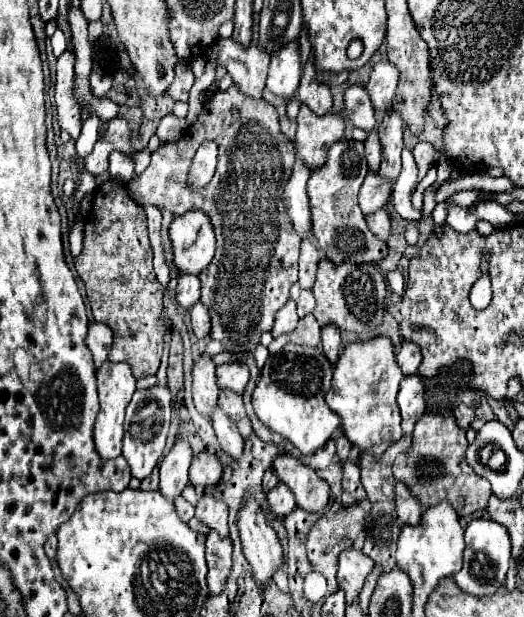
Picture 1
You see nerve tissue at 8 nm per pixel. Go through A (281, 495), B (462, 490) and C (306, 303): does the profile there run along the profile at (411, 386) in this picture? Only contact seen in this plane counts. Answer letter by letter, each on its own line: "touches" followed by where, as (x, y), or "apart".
A: apart
B: touches (417, 420)
C: apart

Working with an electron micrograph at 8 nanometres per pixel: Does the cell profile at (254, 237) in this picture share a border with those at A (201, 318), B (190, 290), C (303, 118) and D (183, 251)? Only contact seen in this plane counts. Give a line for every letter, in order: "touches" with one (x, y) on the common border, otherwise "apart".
A: touches (209, 315)
B: touches (200, 287)
C: touches (294, 148)
D: touches (213, 229)

